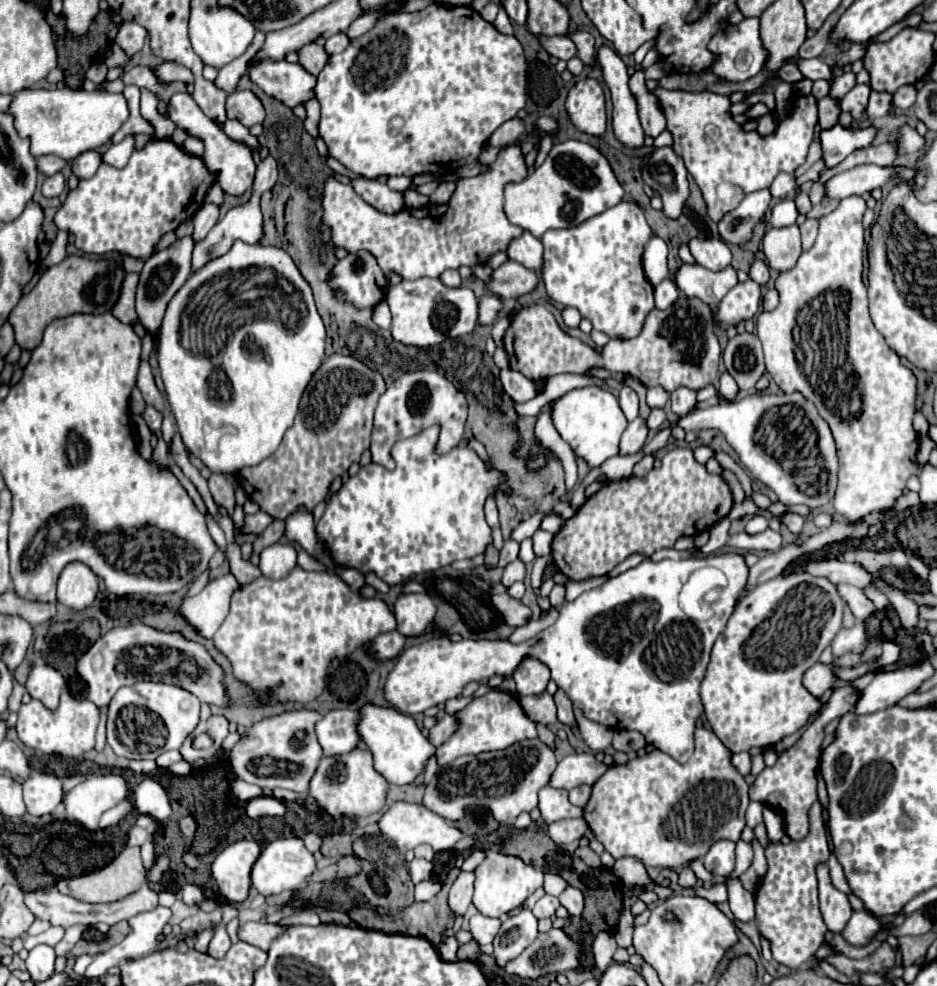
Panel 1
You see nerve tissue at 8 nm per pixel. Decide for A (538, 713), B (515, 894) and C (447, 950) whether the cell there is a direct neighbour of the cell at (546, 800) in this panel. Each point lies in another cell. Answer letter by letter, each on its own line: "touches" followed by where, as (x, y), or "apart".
A: apart
B: apart
C: apart

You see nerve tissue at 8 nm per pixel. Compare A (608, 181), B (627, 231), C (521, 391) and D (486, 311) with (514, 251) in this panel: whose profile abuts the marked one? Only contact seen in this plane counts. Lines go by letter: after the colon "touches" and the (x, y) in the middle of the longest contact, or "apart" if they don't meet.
A: touches (531, 233)
B: touches (542, 253)
C: apart
D: apart

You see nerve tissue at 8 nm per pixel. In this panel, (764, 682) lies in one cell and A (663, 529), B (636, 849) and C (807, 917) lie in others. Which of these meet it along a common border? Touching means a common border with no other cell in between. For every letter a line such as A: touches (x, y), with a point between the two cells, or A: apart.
A: apart
B: touches (721, 741)
C: apart

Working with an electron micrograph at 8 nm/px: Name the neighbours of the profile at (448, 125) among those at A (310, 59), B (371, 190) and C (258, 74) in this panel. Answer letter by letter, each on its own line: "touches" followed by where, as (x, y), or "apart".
A: touches (324, 66)
B: touches (367, 177)
C: touches (314, 86)

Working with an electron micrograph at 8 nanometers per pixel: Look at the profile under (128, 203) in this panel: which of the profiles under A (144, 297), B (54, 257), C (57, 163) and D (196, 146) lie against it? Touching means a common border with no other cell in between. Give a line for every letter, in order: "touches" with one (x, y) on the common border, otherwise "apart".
A: touches (150, 256)
B: touches (64, 231)
C: apart
D: touches (189, 153)

